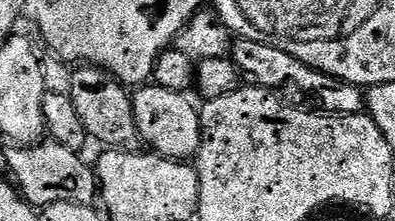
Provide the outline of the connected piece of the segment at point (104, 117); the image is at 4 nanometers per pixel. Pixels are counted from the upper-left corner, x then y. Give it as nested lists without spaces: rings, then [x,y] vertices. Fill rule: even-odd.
[[[78,68],[74,85],[68,89],[68,97],[74,101],[76,112],[84,124],[87,135],[100,140],[106,148],[134,148],[140,142],[137,118],[134,115],[134,99],[131,91],[117,78],[111,78],[104,70]]]

